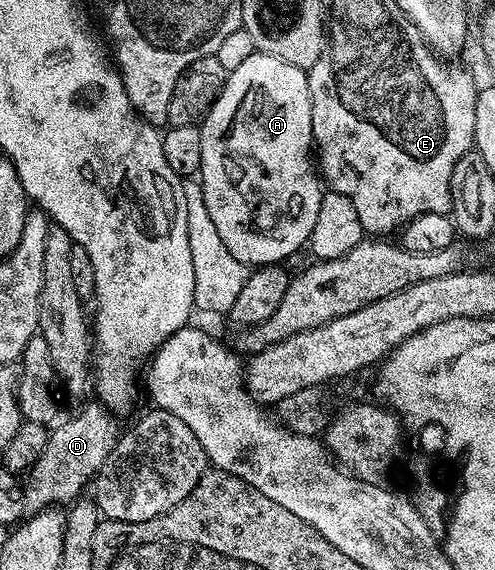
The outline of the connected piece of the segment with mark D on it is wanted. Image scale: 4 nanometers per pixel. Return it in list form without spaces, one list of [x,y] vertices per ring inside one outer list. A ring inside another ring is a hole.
[[[92,401],[91,404],[88,405],[88,407],[83,407],[80,409],[79,412],[76,413],[75,416],[72,417],[72,419],[67,419],[64,421],[64,423],[59,423],[56,425],[55,428],[51,431],[51,436],[47,439],[47,444],[43,447],[43,452],[39,455],[39,460],[36,461],[35,464],[31,467],[31,472],[28,473],[28,475],[25,475],[25,482],[23,485],[23,488],[25,489],[25,505],[27,506],[28,512],[34,513],[37,511],[46,511],[48,509],[54,508],[56,505],[63,505],[59,503],[67,503],[70,501],[70,499],[75,499],[78,497],[79,494],[83,491],[83,486],[90,484],[92,480],[98,476],[99,471],[103,467],[103,462],[107,460],[109,457],[109,453],[113,453],[113,449],[116,445],[119,443],[119,436],[121,434],[121,426],[119,427],[119,423],[117,420],[114,419],[113,416],[110,415],[108,408],[104,406],[104,404],[98,402],[98,401]]]

